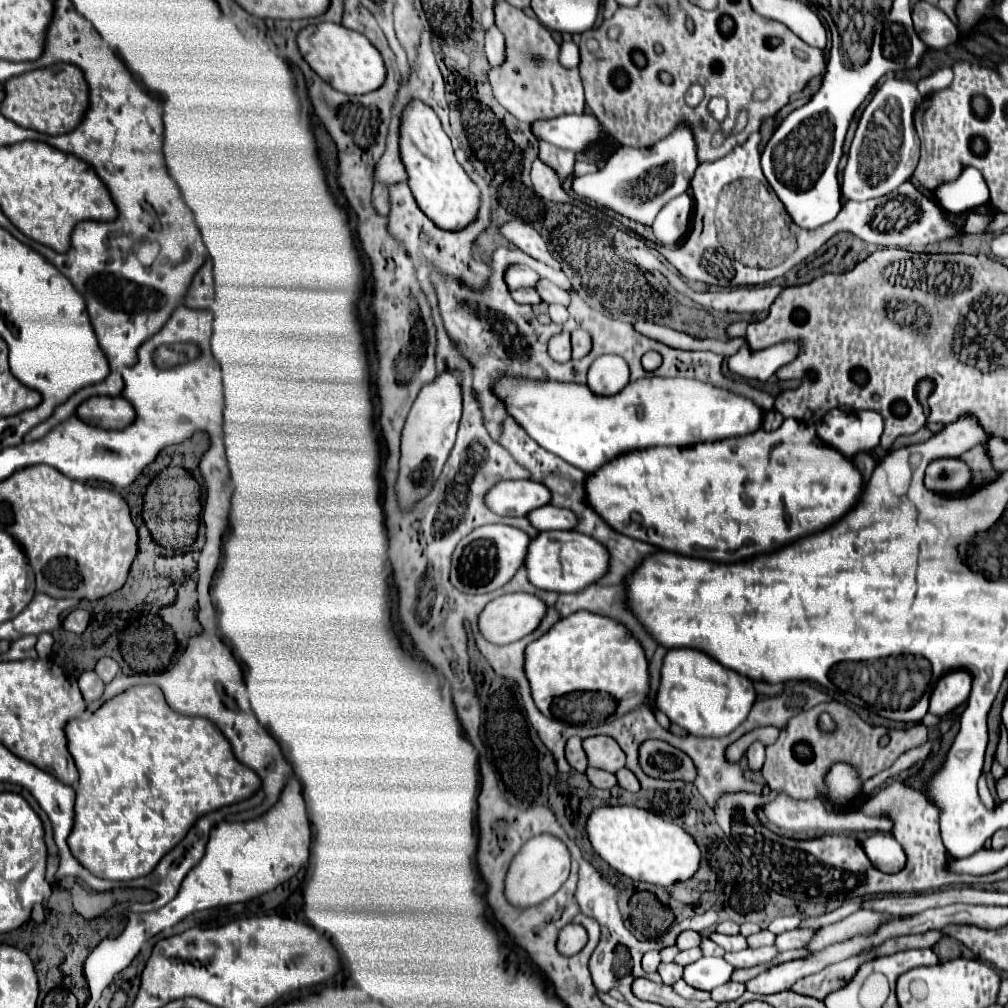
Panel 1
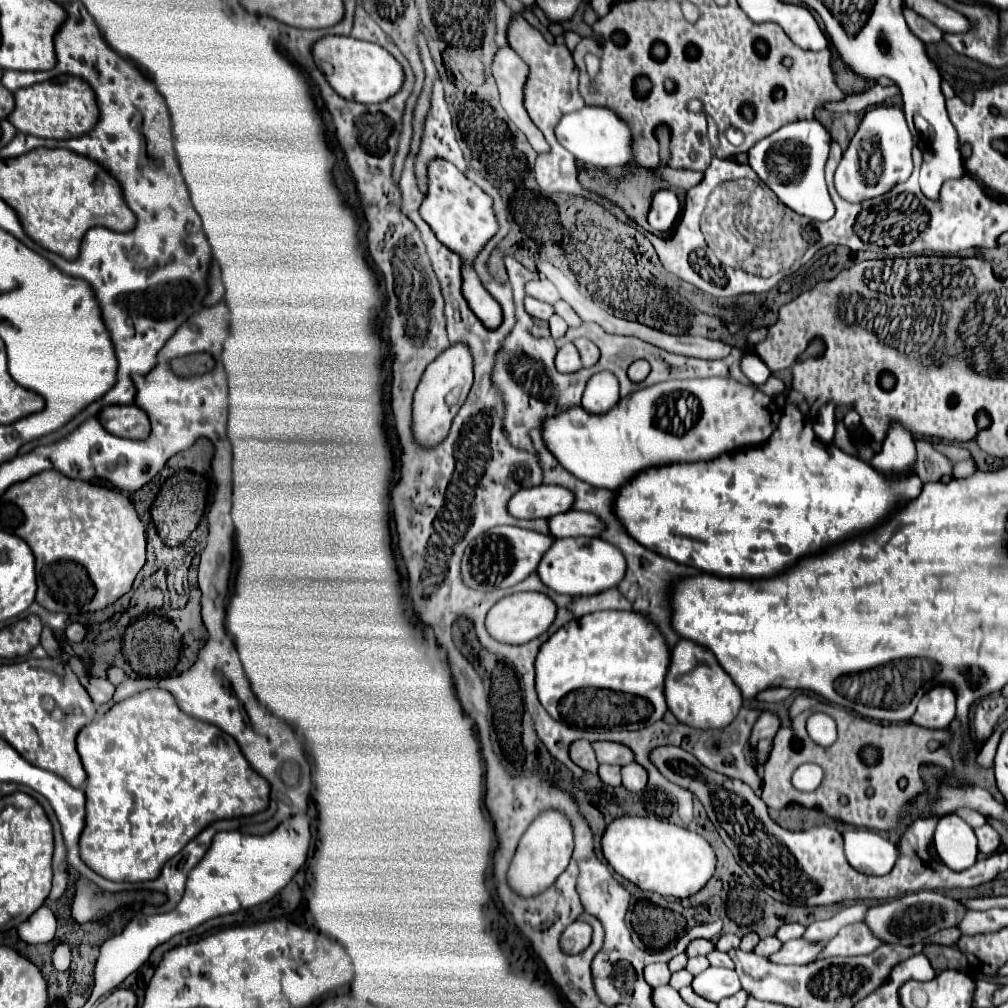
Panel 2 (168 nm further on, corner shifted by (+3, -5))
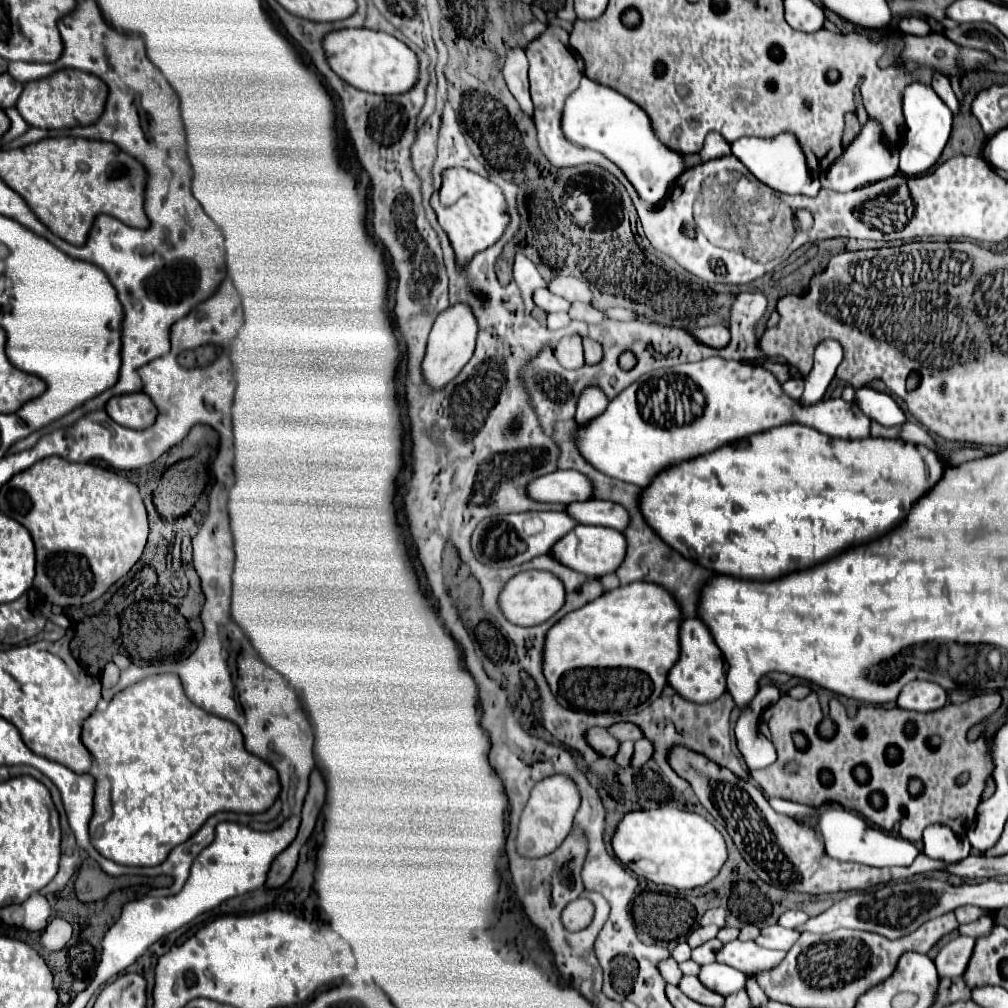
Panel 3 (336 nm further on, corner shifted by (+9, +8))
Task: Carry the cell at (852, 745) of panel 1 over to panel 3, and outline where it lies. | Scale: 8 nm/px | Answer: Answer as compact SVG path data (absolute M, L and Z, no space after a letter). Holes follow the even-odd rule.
M810 692L802 700L782 696L760 716L760 732L774 744L778 760L762 770L752 770L750 776L758 782L768 798L776 796L814 808L828 802L838 802L844 808L856 810L882 830L898 832L910 842L918 842L922 838L922 830L934 822L944 822L958 836L964 836L974 820L984 782L992 774L992 758L988 754L990 742L982 738L976 742L968 742L966 734L968 728L998 710L998 702L1002 702L1000 694L982 694L970 698L970 702L964 702L960 706L948 704L930 714L908 712L902 708L888 710L868 704L860 706L858 714L850 718L840 700L832 698L828 718L834 724L834 732L822 734L820 724L824 722L824 712L820 708L816 692ZM908 722L930 724L926 724L926 728L920 728L916 724L914 736L906 736L904 726ZM932 736L940 736L942 744L932 746ZM890 750L896 750L898 758L890 758ZM790 760L798 762L800 766L796 776L784 770L784 764ZM824 770L832 772L834 776L834 782L830 786L826 786L820 778ZM860 770L864 778L858 778ZM964 772L968 772L970 778L968 782L958 784L958 778ZM910 780L920 780L924 786L922 792L910 794ZM874 796L878 796L880 802L872 802Z

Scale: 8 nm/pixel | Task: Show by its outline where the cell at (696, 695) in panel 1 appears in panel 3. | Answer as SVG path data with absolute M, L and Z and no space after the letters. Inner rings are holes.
M688 618L680 626L680 658L668 674L668 684L688 702L710 704L726 692L726 666L720 648L716 646L710 630L698 618Z

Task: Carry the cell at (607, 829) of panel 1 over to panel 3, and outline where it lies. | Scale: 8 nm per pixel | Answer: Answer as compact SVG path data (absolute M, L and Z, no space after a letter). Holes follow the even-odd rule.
M660 805L654 810L636 810L628 812L620 820L612 836L612 850L624 866L628 866L634 874L652 880L654 884L668 884L680 890L698 888L708 884L726 862L726 842L722 834L712 828L714 826L706 818L673 805Z

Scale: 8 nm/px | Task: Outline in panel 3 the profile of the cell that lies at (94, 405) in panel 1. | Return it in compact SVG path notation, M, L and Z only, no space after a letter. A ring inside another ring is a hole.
M142 392L114 396L112 400L106 402L104 410L120 426L134 428L134 430L144 430L144 428L152 426L156 420L156 414L158 414L150 396L146 396Z

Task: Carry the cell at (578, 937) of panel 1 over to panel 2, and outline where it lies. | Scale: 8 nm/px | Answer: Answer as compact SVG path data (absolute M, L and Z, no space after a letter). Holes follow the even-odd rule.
M574 921L566 927L560 937L560 947L564 953L580 953L592 941L592 927L586 921Z

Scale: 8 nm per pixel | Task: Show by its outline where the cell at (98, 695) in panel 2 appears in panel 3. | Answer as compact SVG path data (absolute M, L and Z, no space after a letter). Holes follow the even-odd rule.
M108 662L106 668L104 668L104 672L102 672L102 686L104 688L112 688L118 682L118 674L120 674L118 666L114 662Z

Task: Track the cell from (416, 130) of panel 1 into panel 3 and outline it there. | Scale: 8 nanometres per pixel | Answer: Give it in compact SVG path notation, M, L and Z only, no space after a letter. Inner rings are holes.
M448 168L442 172L442 188L436 190L430 198L432 210L436 212L438 224L442 230L446 230L446 236L450 238L450 244L456 254L458 266L466 266L470 258L492 246L504 232L508 224L506 214L506 200L502 190L492 184L488 178L470 172L466 168Z

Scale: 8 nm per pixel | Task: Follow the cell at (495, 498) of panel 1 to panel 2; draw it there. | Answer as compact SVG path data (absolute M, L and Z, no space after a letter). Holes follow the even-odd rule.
M538 485L520 489L508 503L510 515L518 519L554 517L570 511L574 505L574 493L560 485Z

